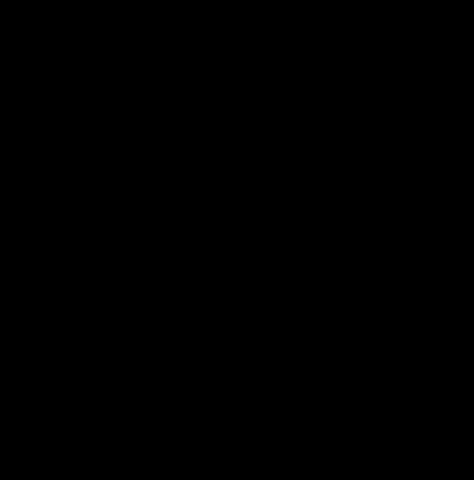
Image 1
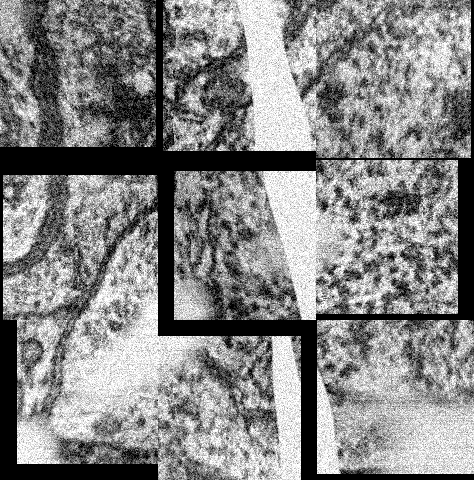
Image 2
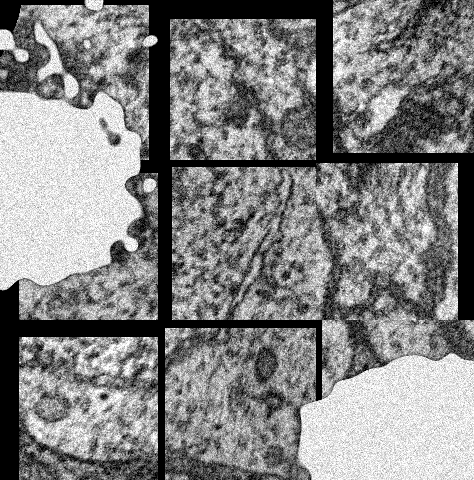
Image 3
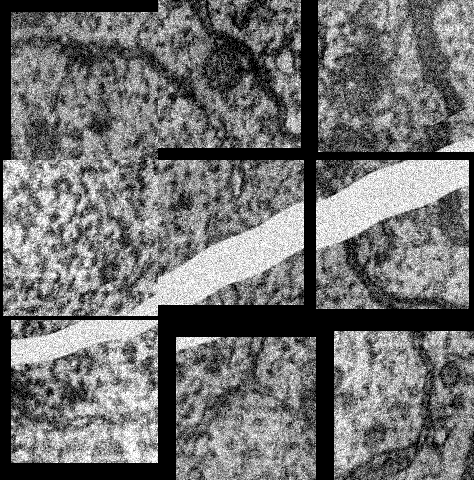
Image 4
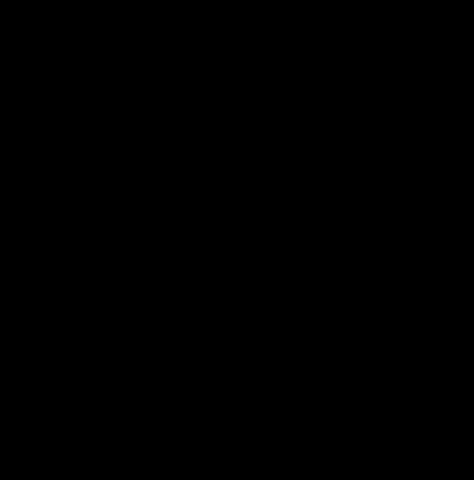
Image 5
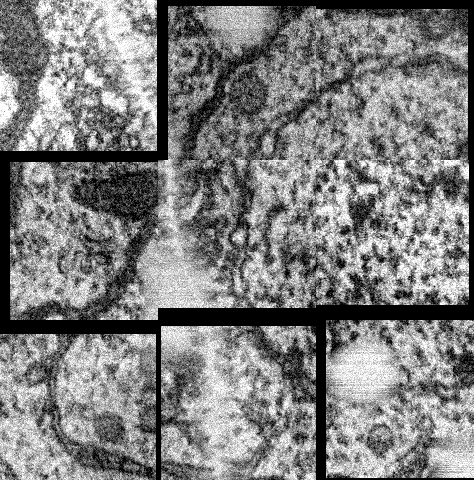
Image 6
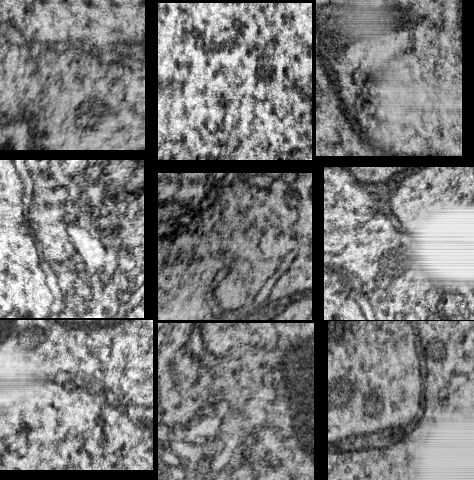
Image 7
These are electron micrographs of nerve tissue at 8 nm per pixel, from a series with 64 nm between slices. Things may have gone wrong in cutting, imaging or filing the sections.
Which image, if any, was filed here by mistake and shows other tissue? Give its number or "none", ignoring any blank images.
none

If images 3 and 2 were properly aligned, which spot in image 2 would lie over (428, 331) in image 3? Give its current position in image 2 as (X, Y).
(34, 271)

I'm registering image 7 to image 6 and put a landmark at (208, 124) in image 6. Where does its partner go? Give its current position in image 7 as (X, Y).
(430, 289)

